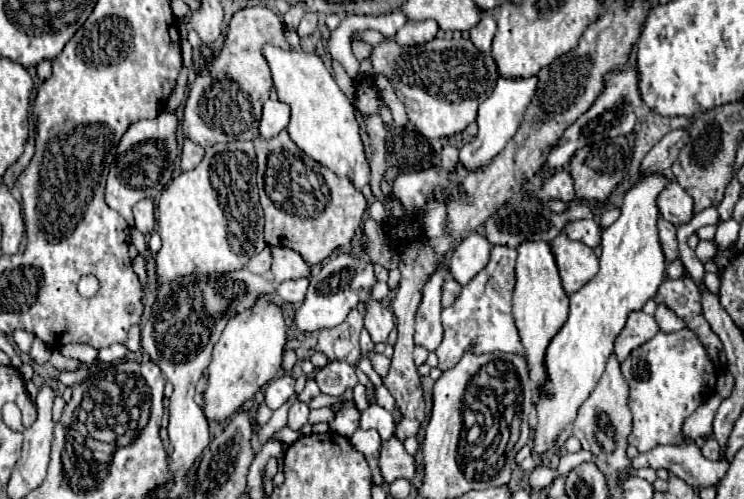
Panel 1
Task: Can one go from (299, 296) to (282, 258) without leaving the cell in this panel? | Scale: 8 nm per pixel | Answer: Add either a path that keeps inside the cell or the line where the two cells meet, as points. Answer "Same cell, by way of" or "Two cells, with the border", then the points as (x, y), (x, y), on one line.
Two cells, with the border (275, 284), (280, 284), (285, 280), (294, 280), (297, 278), (308, 277)

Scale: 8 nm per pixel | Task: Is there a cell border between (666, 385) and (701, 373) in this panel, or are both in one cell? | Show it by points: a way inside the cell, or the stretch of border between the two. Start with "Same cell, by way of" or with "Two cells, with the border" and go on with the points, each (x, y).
Same cell, by way of (685, 383)

